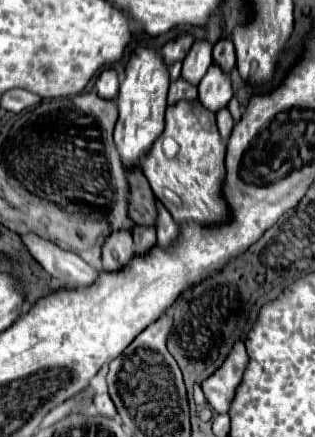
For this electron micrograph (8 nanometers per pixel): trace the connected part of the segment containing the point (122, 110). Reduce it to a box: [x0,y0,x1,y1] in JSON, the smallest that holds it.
[115,48,169,172]

